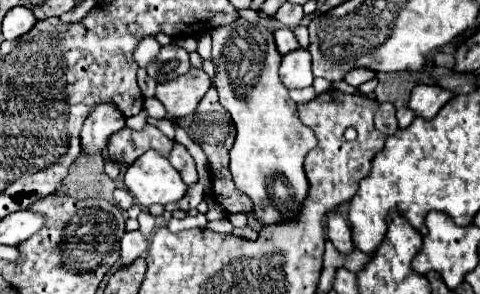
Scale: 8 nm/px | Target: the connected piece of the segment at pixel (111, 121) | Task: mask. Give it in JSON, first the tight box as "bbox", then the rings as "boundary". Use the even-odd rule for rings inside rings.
{"bbox":[82,102,126,154],"boundary":[[[112,102],[94,106],[82,128],[82,148],[90,154],[102,152],[110,134],[126,126],[126,116]]]}

